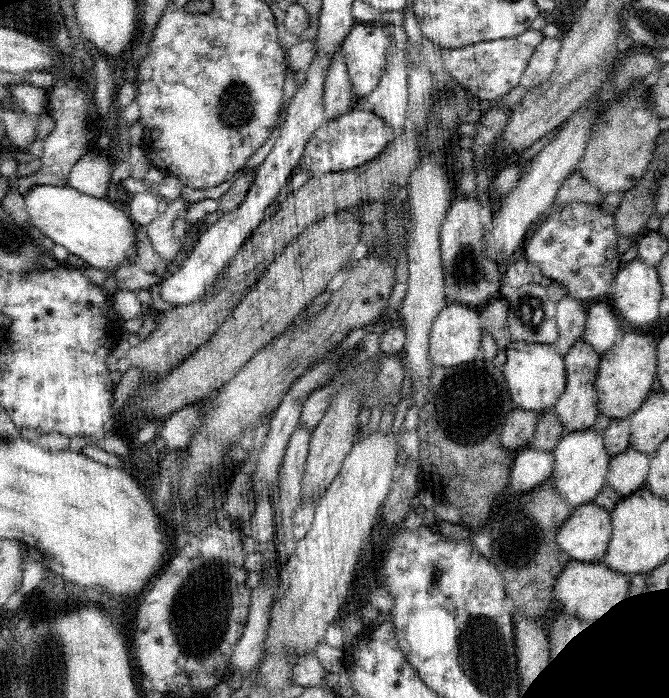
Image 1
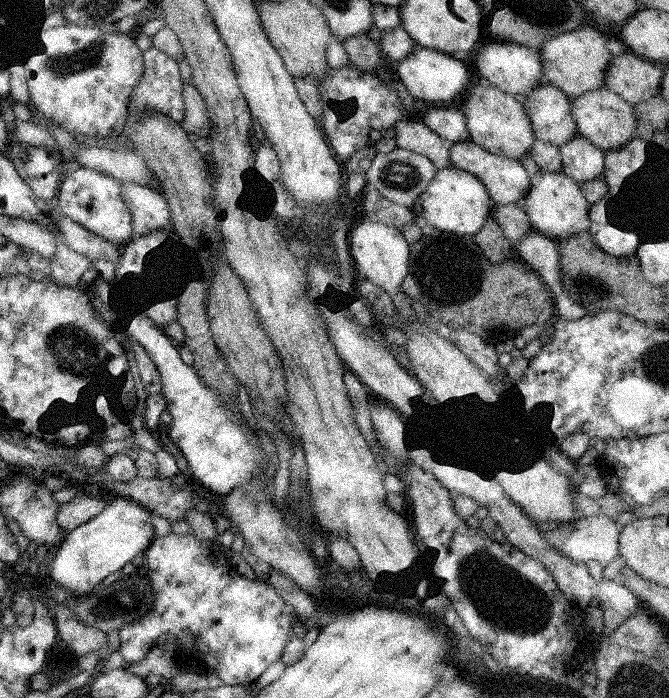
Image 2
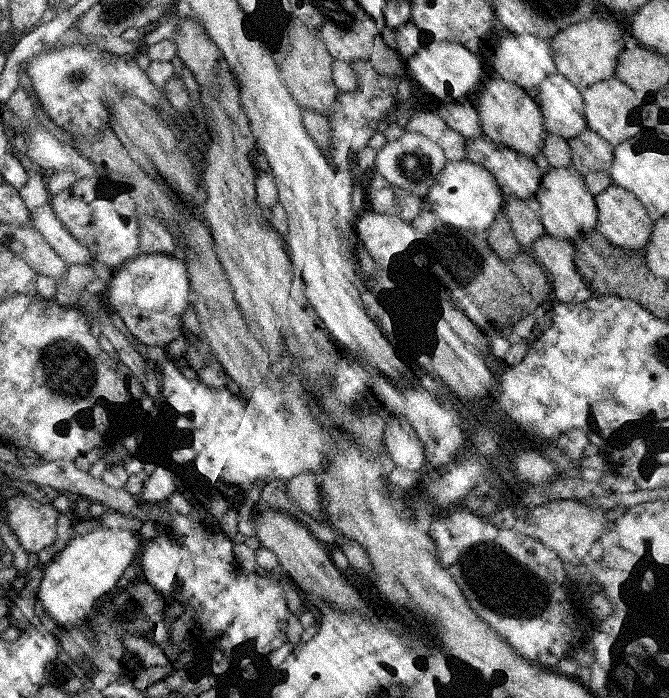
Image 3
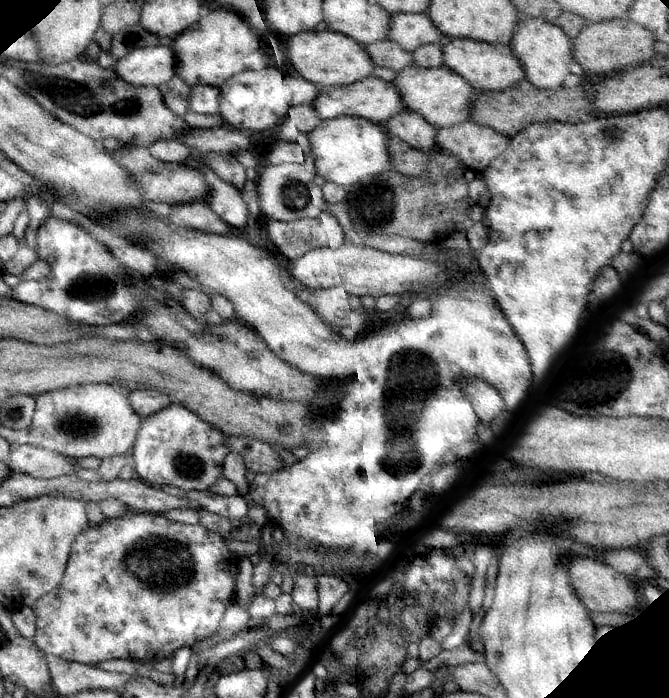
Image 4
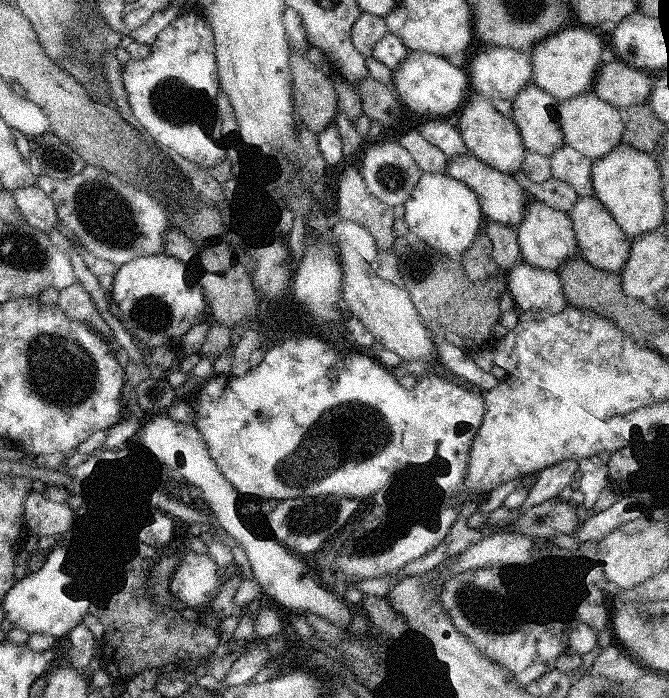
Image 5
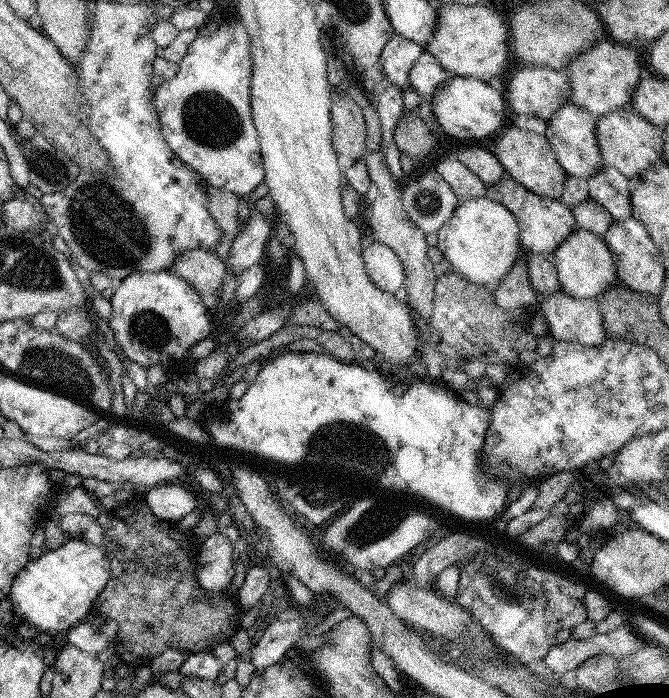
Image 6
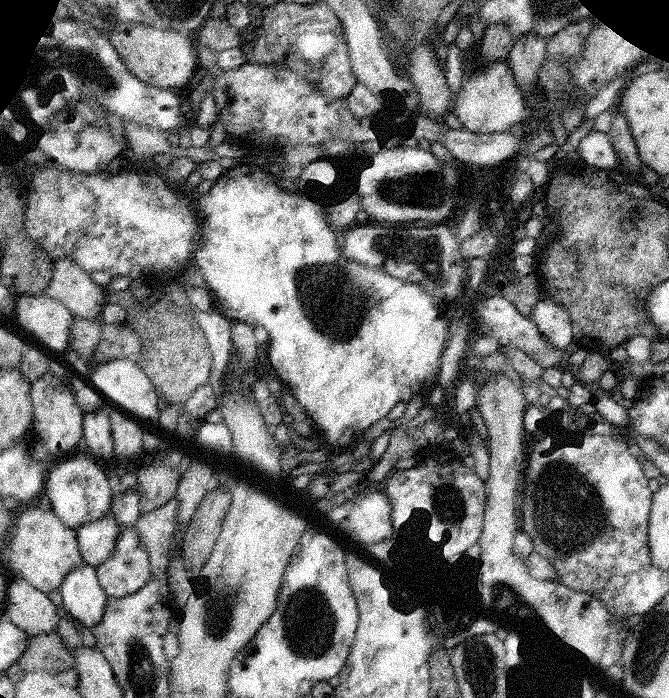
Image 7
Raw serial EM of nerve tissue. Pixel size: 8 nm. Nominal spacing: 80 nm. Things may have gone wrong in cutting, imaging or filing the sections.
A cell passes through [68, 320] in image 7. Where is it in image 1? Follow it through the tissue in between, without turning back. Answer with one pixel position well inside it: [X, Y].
[582, 461]

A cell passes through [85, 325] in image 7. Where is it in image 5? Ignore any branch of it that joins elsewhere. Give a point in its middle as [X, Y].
[505, 247]

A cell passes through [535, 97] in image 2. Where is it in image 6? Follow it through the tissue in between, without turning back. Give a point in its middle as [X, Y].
[572, 131]

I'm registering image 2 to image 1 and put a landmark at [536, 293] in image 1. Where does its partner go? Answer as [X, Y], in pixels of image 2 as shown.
[376, 158]

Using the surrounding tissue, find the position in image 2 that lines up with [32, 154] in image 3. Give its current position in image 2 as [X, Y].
[36, 141]

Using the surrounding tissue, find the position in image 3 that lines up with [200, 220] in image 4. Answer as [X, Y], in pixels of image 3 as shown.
[325, 150]

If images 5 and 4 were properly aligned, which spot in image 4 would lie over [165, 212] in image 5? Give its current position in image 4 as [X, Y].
[129, 382]

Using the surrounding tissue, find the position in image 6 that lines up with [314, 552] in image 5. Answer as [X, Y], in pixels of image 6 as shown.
[331, 523]

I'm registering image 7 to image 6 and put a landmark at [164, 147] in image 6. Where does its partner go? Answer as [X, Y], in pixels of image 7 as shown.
[365, 623]

